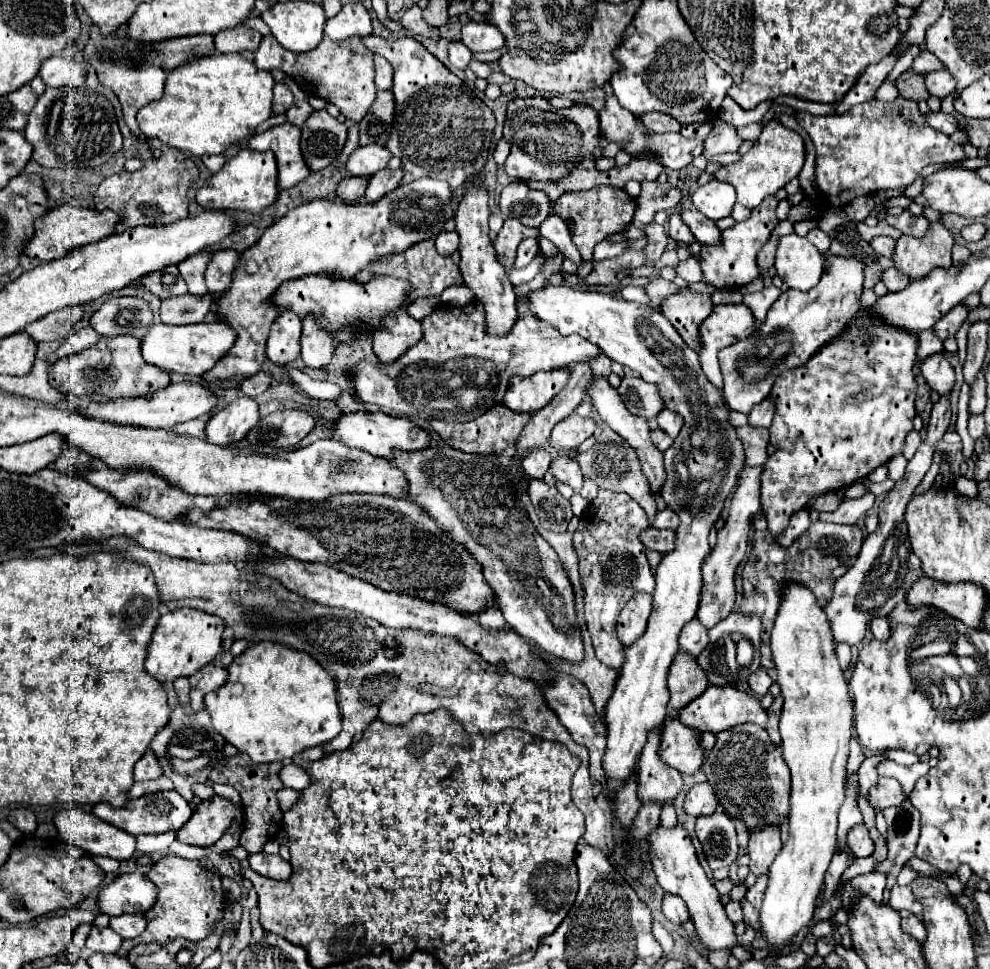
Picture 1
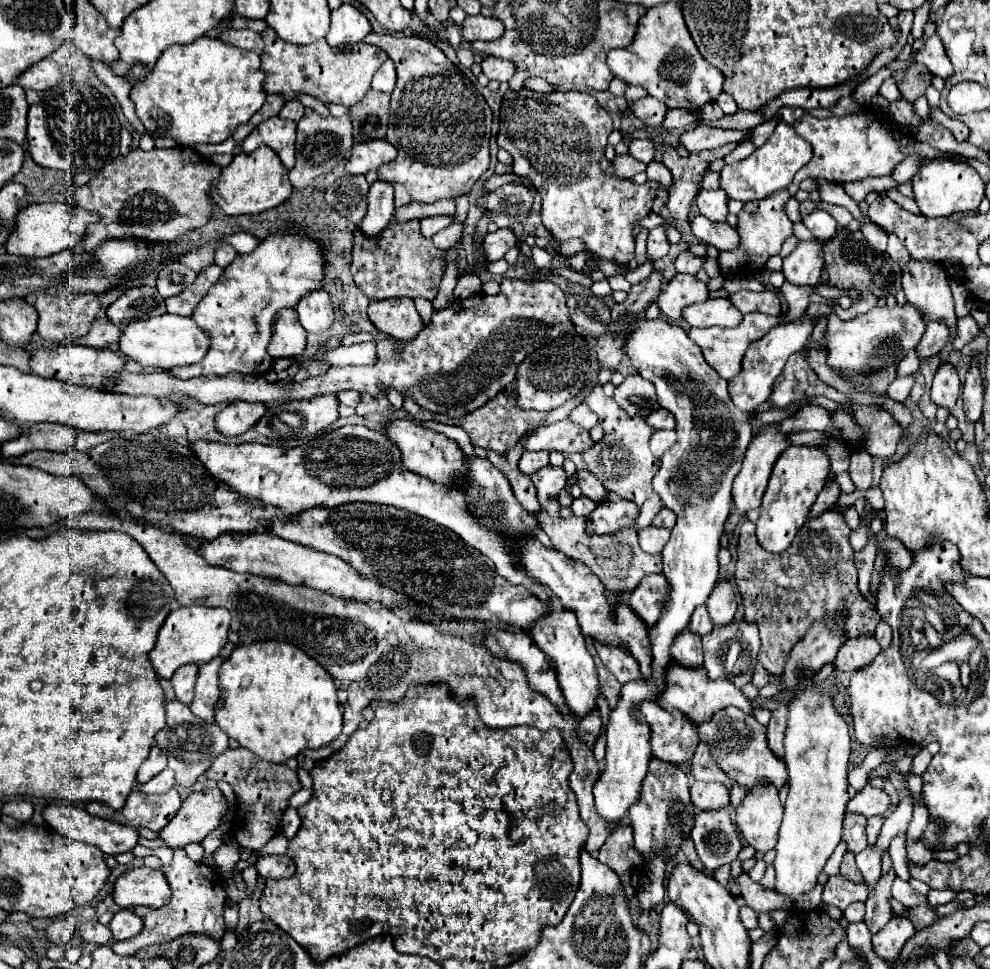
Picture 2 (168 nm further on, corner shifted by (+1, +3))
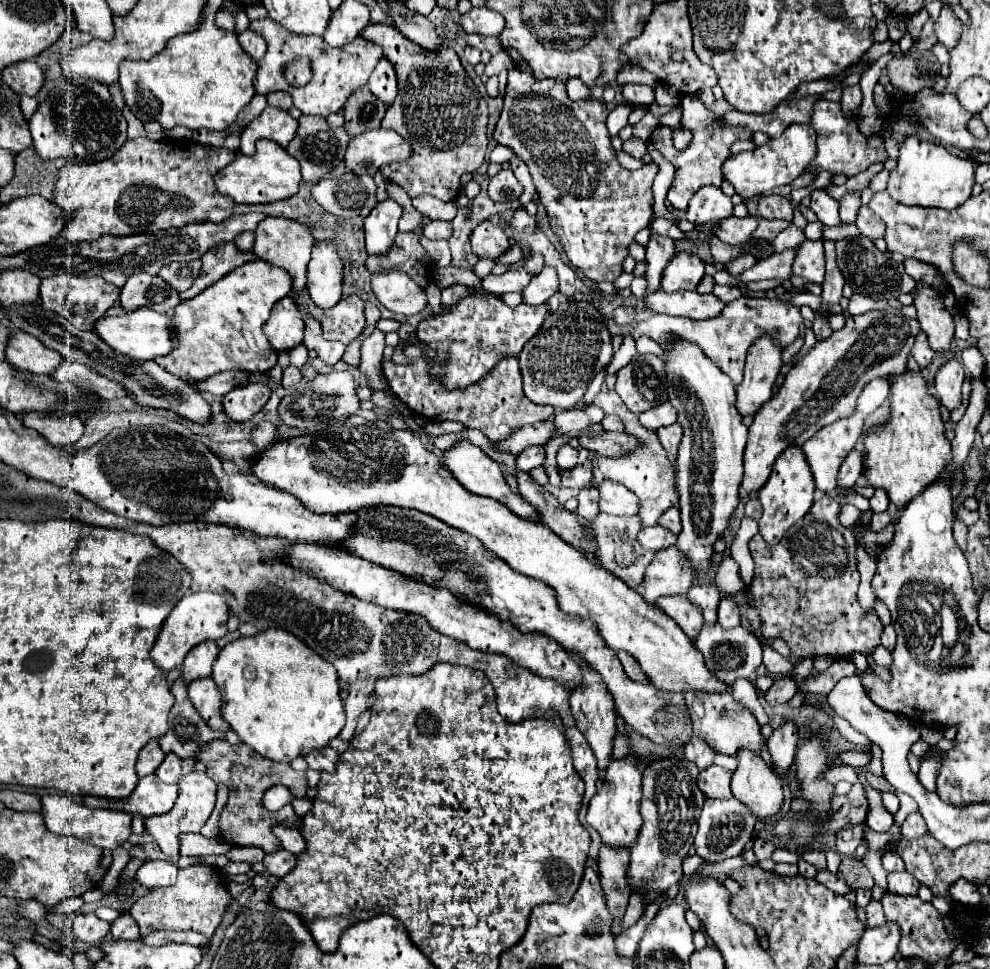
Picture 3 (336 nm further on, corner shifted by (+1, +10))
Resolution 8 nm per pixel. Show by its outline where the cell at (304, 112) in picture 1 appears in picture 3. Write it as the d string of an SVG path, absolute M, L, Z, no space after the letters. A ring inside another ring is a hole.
M274 91L274 93L268 95L268 105L274 105L274 107L280 107L280 109L288 111L292 107L292 97L290 97L290 93Z

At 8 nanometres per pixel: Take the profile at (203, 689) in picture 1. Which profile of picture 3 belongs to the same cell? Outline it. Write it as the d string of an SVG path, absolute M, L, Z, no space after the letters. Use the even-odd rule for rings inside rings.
M204 677L198 681L192 681L188 685L188 697L192 701L192 705L196 707L196 711L200 713L200 717L218 731L228 731L228 725L220 713L220 693L218 687L214 685L212 677Z

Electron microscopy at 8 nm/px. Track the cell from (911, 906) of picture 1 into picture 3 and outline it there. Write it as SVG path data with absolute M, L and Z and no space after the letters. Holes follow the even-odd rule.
M890 873L888 875L888 891L890 893L898 893L898 895L918 895L920 883L908 873Z

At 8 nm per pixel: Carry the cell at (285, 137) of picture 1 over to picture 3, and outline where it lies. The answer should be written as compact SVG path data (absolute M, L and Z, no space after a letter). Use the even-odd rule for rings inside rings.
M266 107L260 117L250 121L250 125L242 131L242 145L240 151L244 155L254 155L254 143L258 139L270 139L282 147L286 147L294 133L298 131L298 121L278 107Z

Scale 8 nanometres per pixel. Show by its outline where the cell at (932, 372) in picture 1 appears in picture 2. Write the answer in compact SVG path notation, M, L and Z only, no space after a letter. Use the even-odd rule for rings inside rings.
M946 362L936 370L934 384L932 384L932 400L936 406L944 406L944 408L952 410L958 396L960 396L958 372L952 364Z

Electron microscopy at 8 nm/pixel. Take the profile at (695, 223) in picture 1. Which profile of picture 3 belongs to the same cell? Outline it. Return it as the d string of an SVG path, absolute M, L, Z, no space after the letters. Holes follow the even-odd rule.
M750 215L744 219L726 217L712 225L712 233L728 245L744 245L750 241L750 235L756 229L756 225L758 225L756 217L750 217Z

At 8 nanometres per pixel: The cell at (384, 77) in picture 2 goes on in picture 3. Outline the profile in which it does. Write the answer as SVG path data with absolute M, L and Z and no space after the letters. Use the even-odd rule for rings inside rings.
M384 57L378 61L374 73L370 75L368 87L386 105L390 105L394 101L394 97L398 93L398 85L396 85L396 73L394 73L394 67L390 65L390 61L386 61Z

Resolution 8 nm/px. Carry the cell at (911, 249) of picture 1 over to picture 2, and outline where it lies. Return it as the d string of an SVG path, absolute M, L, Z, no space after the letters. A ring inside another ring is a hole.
M912 260L902 268L902 290L908 304L916 306L926 322L938 320L946 326L956 326L948 276L940 266Z

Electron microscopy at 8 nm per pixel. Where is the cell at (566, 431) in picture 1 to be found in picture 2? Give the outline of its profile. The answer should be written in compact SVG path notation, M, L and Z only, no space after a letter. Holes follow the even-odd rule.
M560 420L542 428L536 428L530 436L526 436L524 440L524 450L558 450L558 452L584 452L588 448L592 448L594 442L590 438L590 434L570 422L570 420Z

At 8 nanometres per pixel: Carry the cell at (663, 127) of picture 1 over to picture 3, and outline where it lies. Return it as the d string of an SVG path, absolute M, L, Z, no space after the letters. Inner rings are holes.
M632 83L624 85L622 95L624 95L626 103L630 103L630 105L648 107L654 103L654 89L648 85L632 85Z

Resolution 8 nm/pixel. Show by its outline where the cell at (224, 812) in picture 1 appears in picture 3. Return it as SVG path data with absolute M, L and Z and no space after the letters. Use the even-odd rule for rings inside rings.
M192 771L180 779L178 787L180 787L180 793L178 793L176 805L164 815L146 819L146 831L154 837L162 853L166 853L168 857L180 857L180 835L182 833L200 833L200 827L206 823L206 819L210 817L216 805L216 783L206 773Z

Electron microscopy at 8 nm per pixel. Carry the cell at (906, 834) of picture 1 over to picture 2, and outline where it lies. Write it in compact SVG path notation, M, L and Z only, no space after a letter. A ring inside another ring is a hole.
M894 870L888 876L882 876L880 882L874 888L874 894L866 900L866 916L864 922L868 924L870 932L878 932L884 928L884 924L892 918L890 908L890 884L896 878Z

